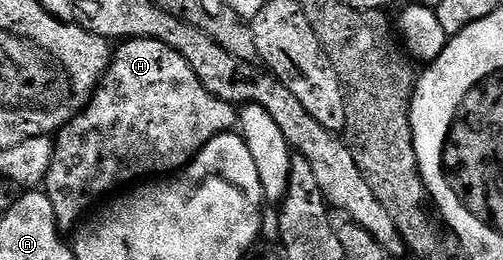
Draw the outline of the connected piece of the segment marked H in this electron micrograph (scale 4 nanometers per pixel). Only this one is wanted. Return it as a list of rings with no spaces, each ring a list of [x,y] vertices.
[[[128,39],[119,47],[122,48],[120,48],[119,51],[117,48],[117,50],[113,52],[110,61],[110,70],[102,76],[98,90],[95,91],[92,98],[90,98],[89,105],[86,106],[71,123],[64,125],[62,130],[57,132],[56,138],[54,139],[52,165],[48,169],[44,180],[44,190],[48,201],[52,201],[52,209],[56,213],[56,221],[58,222],[59,228],[62,229],[66,229],[66,227],[71,227],[71,229],[77,228],[83,216],[91,210],[89,207],[92,206],[97,199],[103,198],[102,200],[105,200],[107,196],[111,194],[109,191],[112,190],[117,183],[131,182],[130,184],[133,184],[135,182],[135,180],[133,181],[134,178],[138,178],[138,181],[142,181],[147,177],[166,177],[171,173],[181,171],[183,167],[189,165],[189,163],[201,153],[204,149],[204,145],[208,145],[208,141],[212,141],[218,135],[233,132],[238,122],[238,111],[236,110],[235,104],[226,103],[220,97],[210,95],[208,89],[204,89],[200,77],[196,77],[192,65],[188,65],[188,61],[184,61],[184,57],[180,57],[180,53],[176,53],[168,45],[164,45],[155,39]]]

